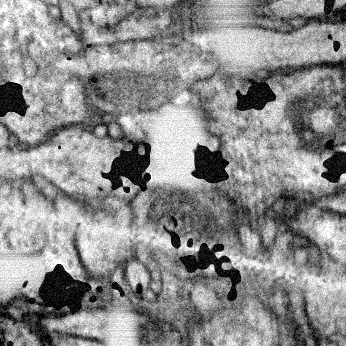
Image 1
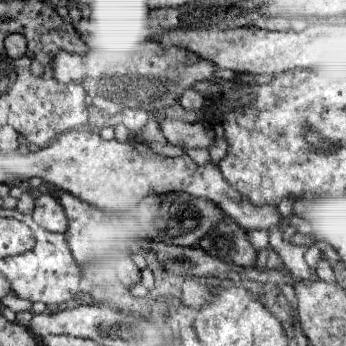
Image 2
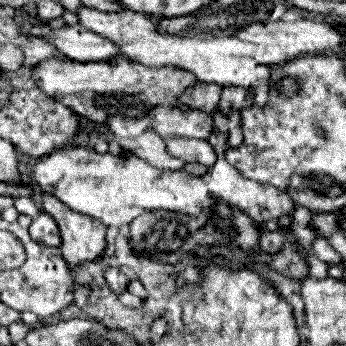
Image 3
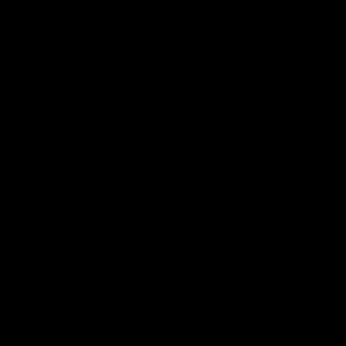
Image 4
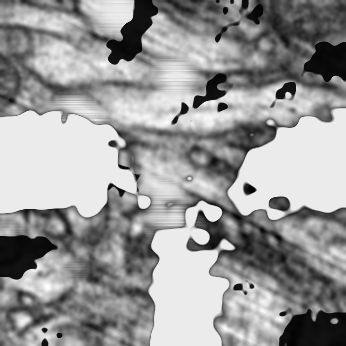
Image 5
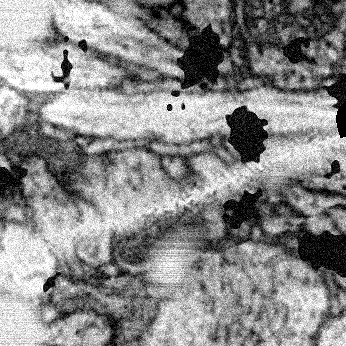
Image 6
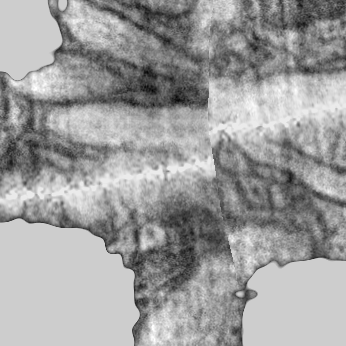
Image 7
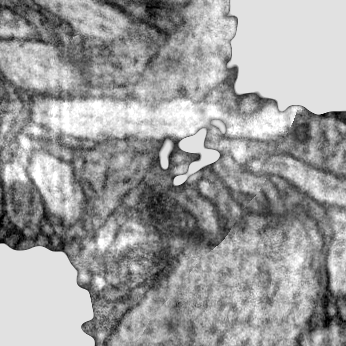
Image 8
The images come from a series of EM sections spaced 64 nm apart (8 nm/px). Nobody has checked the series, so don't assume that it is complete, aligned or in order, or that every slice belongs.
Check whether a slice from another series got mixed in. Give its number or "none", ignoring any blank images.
none

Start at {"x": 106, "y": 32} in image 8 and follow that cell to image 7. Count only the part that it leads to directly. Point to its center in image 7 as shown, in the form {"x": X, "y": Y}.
{"x": 100, "y": 31}

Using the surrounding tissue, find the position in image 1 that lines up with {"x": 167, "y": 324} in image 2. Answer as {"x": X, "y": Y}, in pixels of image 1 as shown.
{"x": 175, "y": 326}

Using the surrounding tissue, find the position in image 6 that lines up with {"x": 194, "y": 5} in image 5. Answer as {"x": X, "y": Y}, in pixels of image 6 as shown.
{"x": 168, "y": 12}

